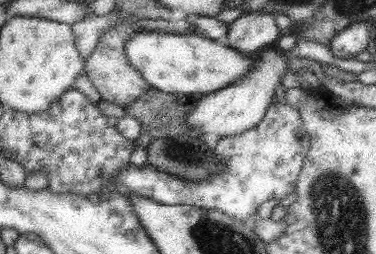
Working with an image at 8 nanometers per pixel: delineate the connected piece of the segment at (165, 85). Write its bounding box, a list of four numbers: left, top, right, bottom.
[125,31,253,94]

